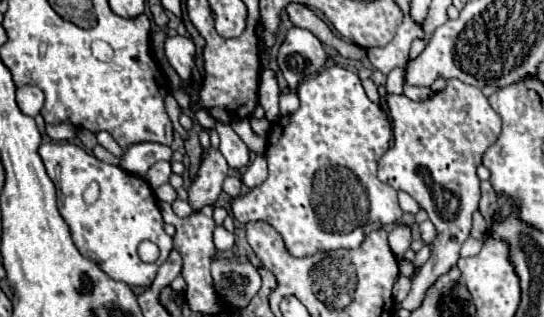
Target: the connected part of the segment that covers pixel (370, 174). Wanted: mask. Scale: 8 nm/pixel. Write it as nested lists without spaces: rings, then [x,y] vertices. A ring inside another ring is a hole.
[[[341,66],[327,68],[319,76],[301,82],[297,94],[301,100],[299,110],[281,116],[271,124],[265,150],[269,164],[267,180],[255,186],[249,194],[233,200],[233,216],[241,224],[257,220],[271,224],[283,236],[291,256],[307,256],[319,250],[357,248],[369,230],[393,226],[403,214],[397,202],[397,190],[377,178],[377,162],[389,150],[391,122],[379,104],[373,104],[365,96],[359,76]]]

